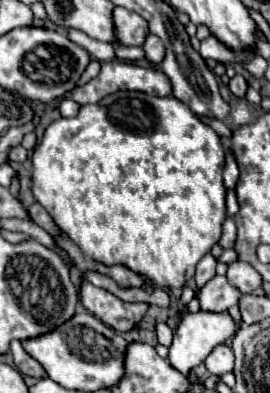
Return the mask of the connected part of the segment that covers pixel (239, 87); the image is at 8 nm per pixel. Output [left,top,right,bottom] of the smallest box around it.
[230,74,248,98]

